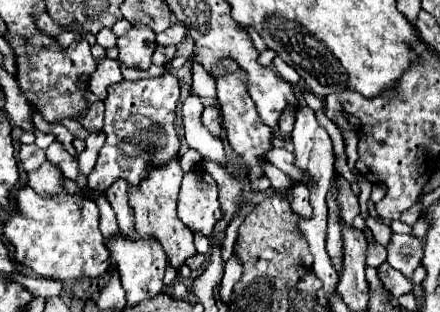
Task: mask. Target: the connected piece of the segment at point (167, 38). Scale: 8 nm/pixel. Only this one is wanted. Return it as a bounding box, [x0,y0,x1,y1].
[156,23,186,45]

